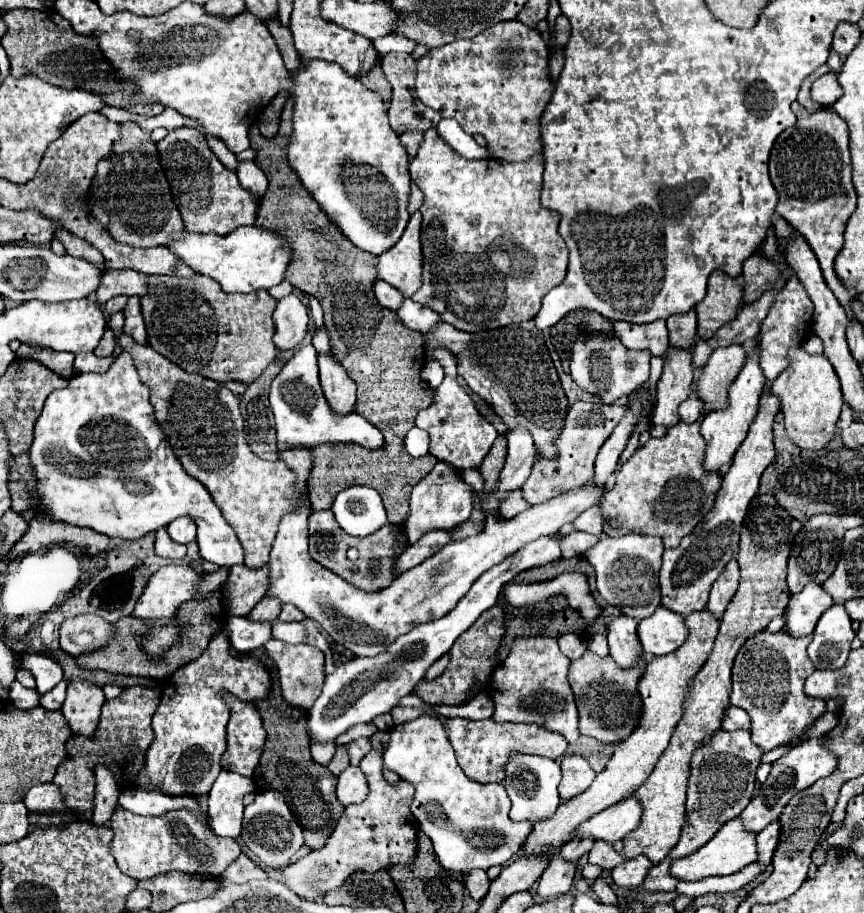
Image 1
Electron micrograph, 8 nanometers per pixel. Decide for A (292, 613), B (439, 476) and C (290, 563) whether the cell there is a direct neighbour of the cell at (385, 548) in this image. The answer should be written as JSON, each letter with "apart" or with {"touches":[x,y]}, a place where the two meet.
{"A":"apart","B":{"touches":[406,534]},"C":{"touches":[333,571]}}

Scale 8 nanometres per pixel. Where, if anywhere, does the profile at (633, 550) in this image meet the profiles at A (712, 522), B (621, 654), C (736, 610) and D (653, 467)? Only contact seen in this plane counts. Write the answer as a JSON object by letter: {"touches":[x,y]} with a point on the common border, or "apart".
{"A":{"touches":[658,577]},"B":{"touches":[630,617]},"C":"apart","D":{"touches":[641,534]}}

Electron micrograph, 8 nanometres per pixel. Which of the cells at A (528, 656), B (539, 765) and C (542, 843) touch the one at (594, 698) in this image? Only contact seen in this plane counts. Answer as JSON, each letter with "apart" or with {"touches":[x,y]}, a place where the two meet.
{"A":{"touches":[574,697]},"B":"apart","C":{"touches":[640,701]}}

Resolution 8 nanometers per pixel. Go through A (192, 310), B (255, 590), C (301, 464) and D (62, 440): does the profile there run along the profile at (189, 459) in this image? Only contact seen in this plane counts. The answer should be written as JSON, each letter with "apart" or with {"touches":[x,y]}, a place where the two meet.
{"A":{"touches":[182,368]},"B":{"touches":[254,567]},"C":{"touches":[293,475]},"D":{"touches":[180,461]}}

